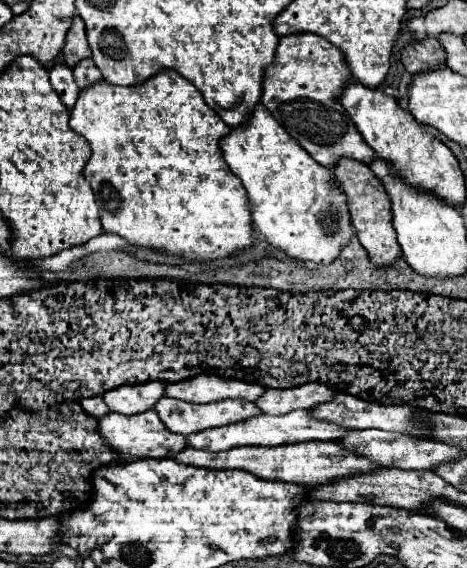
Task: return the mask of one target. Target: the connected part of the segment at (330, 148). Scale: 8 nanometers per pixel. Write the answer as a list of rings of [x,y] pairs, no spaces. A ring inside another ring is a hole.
[[[313,33],[279,37],[273,63],[263,77],[261,103],[281,123],[281,127],[301,143],[301,147],[323,167],[333,167],[341,155],[369,163],[375,153],[357,131],[341,105],[341,89],[351,79],[343,53],[329,41]]]

